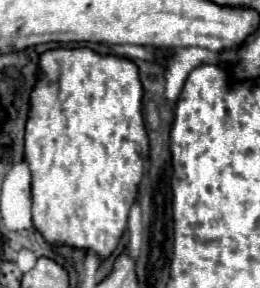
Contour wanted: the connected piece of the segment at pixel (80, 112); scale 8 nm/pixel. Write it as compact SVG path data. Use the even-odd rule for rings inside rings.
M58 48L58 50L48 50L40 56L40 82L38 86L32 90L32 108L30 108L30 118L26 124L26 160L28 160L28 168L32 172L32 220L34 220L34 228L46 238L46 242L50 242L52 246L70 246L70 248L78 248L84 252L94 252L100 260L108 258L122 234L126 232L128 226L128 212L136 202L138 196L138 186L140 180L144 176L144 160L148 158L148 134L144 128L144 118L142 118L142 84L138 78L138 68L136 64L132 64L126 58L118 58L118 56L100 56L96 52L92 52L90 48L76 48L76 50L66 50L66 48Z

